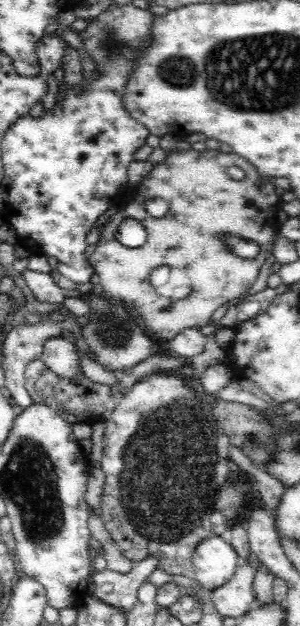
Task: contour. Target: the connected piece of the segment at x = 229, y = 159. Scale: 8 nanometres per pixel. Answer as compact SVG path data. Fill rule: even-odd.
M175 149L166 150L166 159L155 165L148 178L134 188L136 194L130 202L123 204L124 208L110 217L102 228L102 236L96 245L96 250L89 255L90 264L99 276L99 283L103 287L104 296L111 301L122 302L135 309L139 322L164 340L174 338L185 328L198 328L208 326L212 321L212 315L221 305L228 305L239 300L246 289L250 288L260 274L262 264L271 254L274 236L280 223L277 214L282 205L278 194L275 192L275 179L272 177L260 177L258 170L250 164L250 161L238 157L236 153L224 153L218 150L206 149L187 151ZM231 166L240 167L246 177L242 182L230 178L227 169ZM160 197L170 205L167 215L161 219L152 217L145 210L147 200ZM125 218L134 218L146 229L147 240L139 248L126 248L116 240L116 230ZM224 236L238 236L252 240L260 246L260 252L252 260L244 260L232 254L222 238ZM158 266L170 268L184 268L192 285L192 292L182 302L169 303L157 295L157 291L148 280L150 272Z

